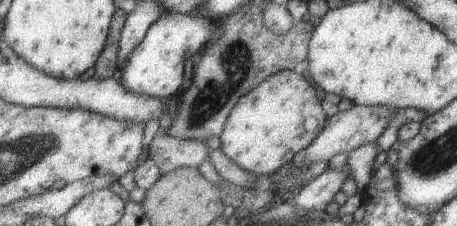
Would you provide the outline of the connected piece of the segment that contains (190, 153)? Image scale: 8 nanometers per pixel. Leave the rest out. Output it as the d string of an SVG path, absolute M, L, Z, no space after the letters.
M156 132L149 143L148 157L161 173L167 173L178 167L200 166L208 161L208 148L199 140L174 138Z

